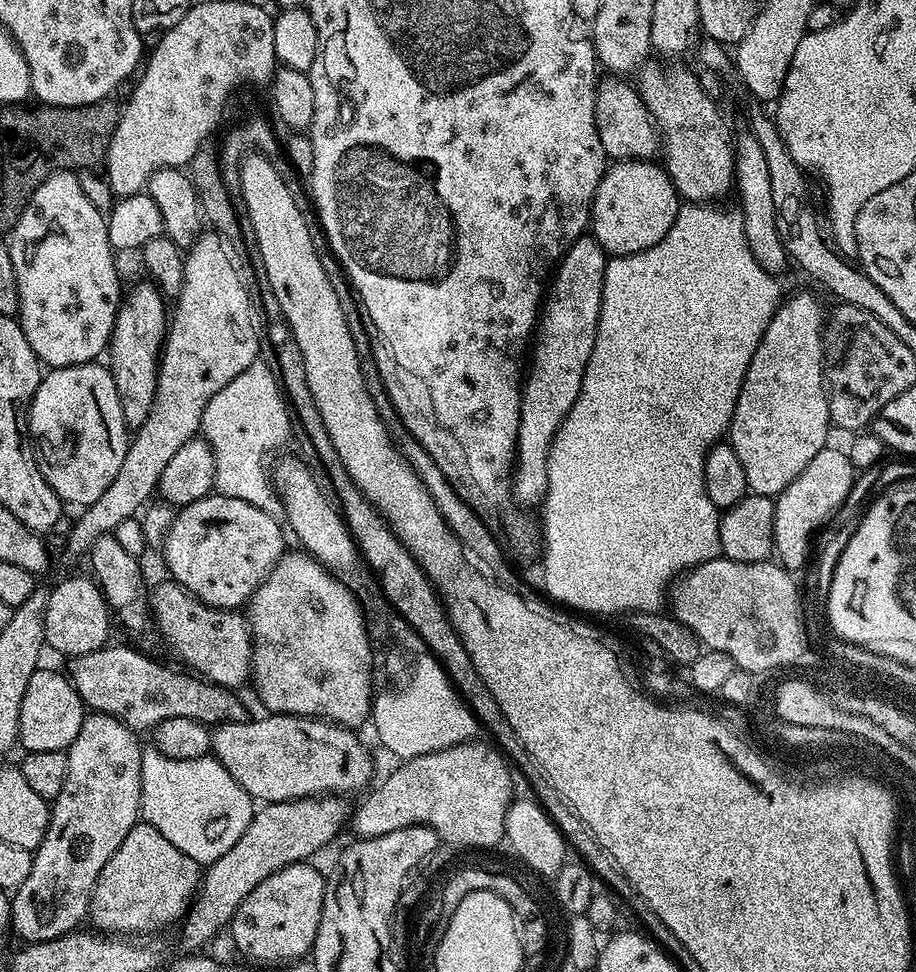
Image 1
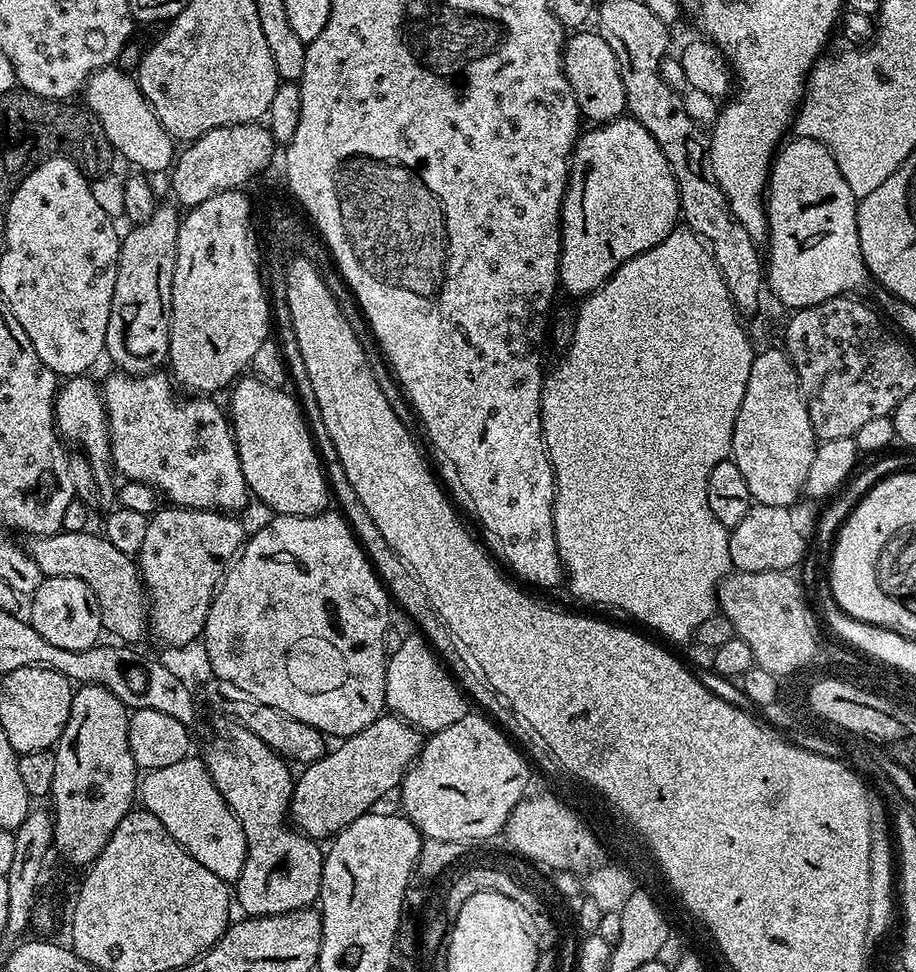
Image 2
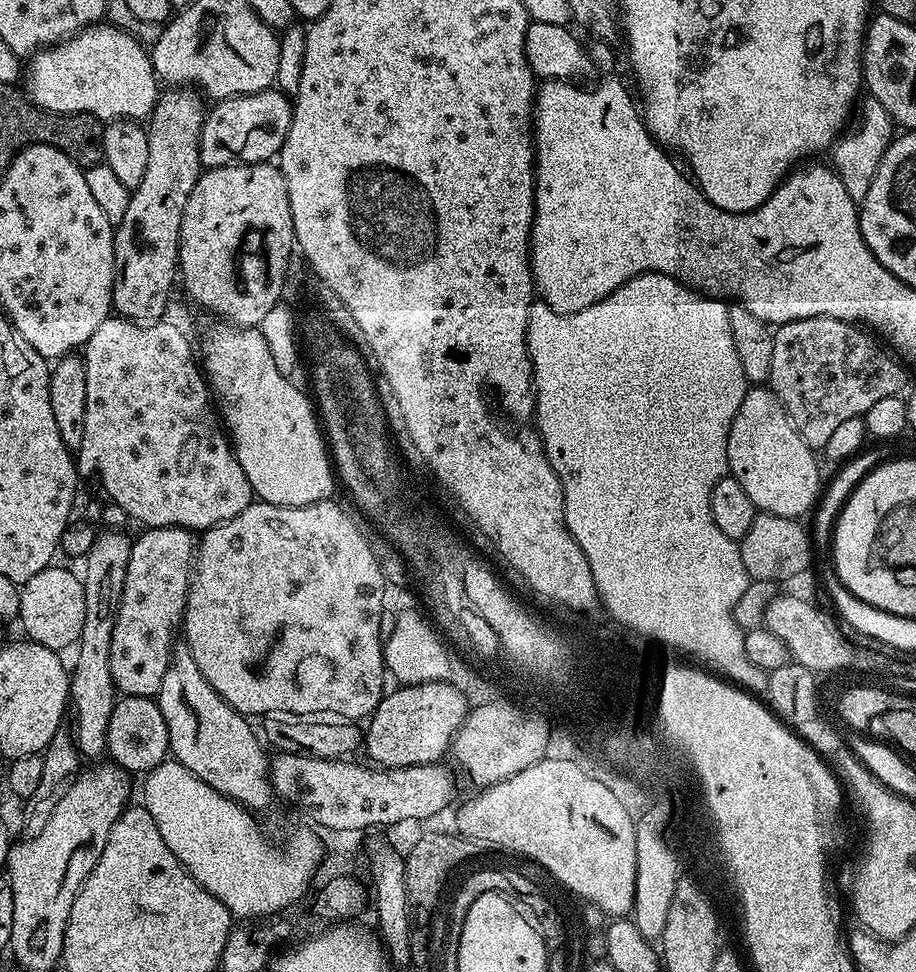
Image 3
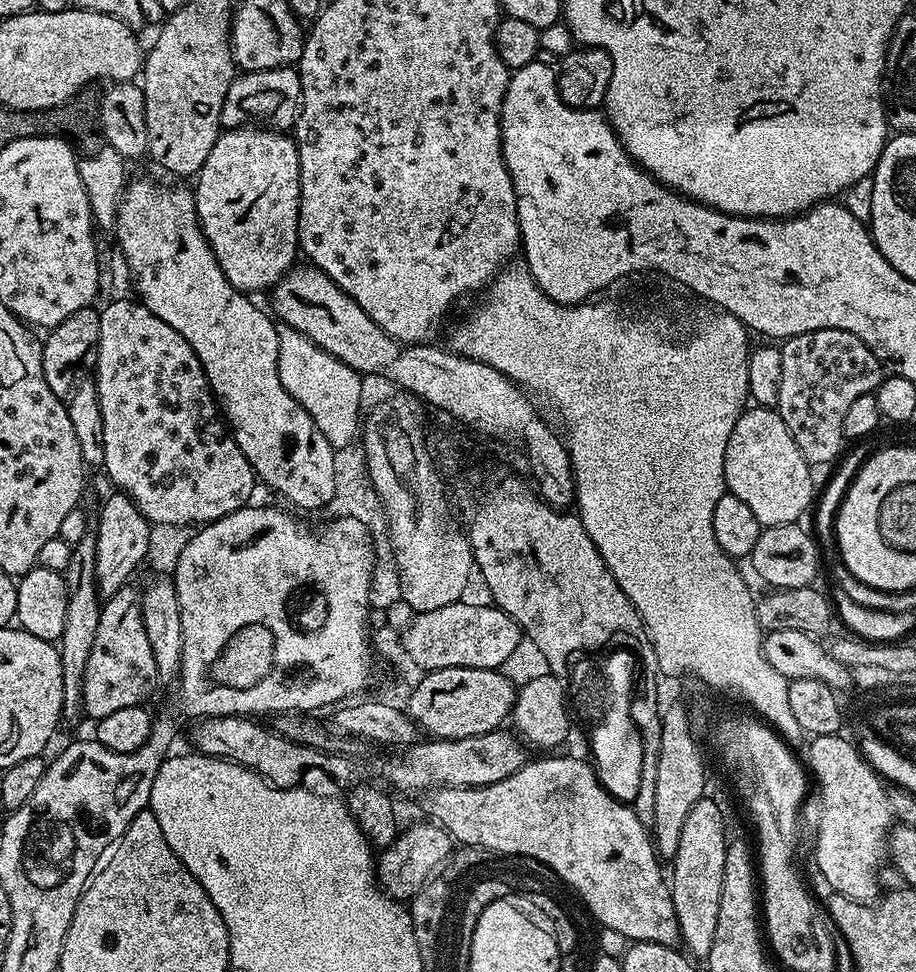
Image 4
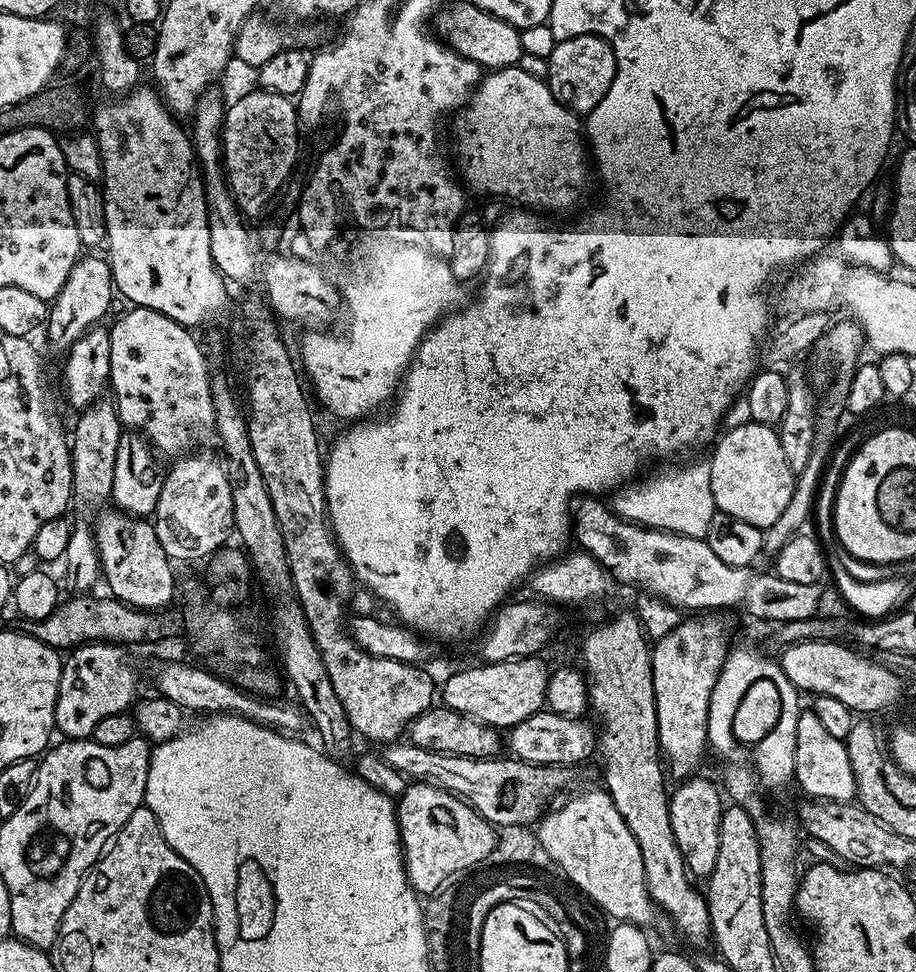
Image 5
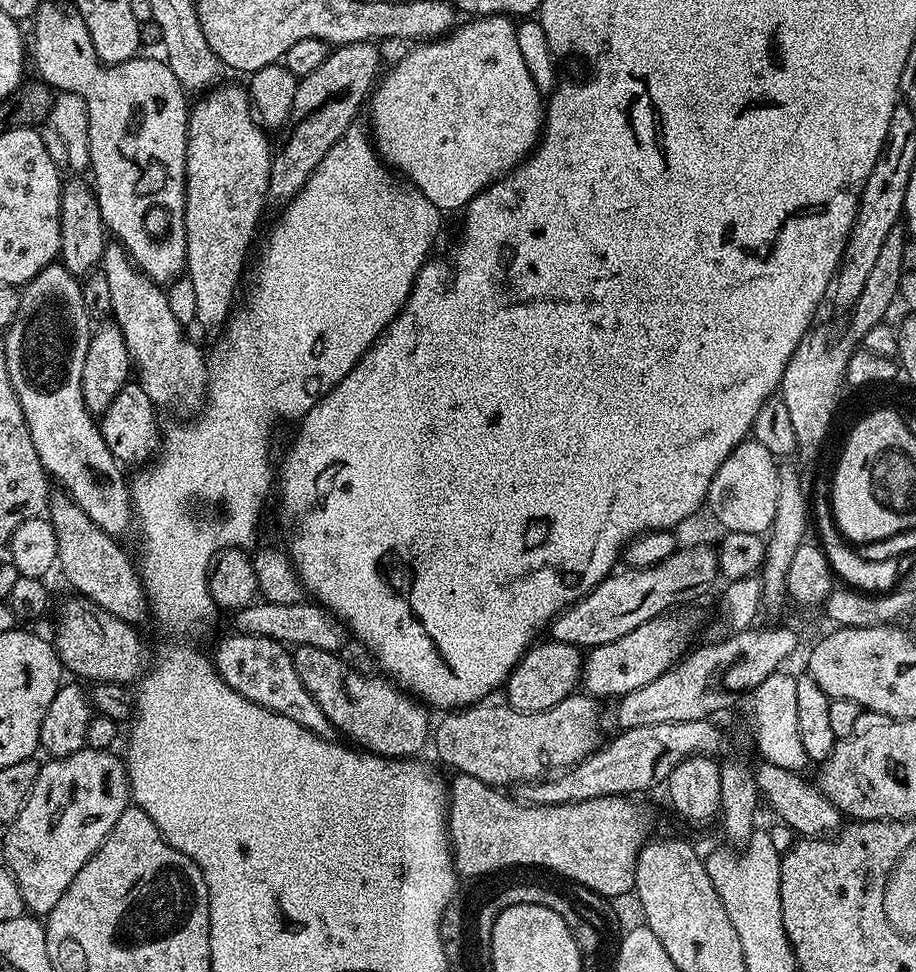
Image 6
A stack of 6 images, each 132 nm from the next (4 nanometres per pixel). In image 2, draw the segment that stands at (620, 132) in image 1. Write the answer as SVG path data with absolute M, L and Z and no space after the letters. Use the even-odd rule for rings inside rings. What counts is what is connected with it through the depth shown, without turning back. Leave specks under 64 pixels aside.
M576 30L567 37L564 46L564 73L574 90L574 98L580 107L581 117L593 125L607 124L626 112L626 90L622 86L622 74L618 70L618 58L599 31Z

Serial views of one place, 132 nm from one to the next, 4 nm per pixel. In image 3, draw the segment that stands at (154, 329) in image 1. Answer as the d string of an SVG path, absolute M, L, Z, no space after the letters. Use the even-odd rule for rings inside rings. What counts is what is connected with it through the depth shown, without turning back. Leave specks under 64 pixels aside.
M176 86L159 97L146 120L150 154L146 161L146 174L142 182L130 192L130 206L120 224L115 225L114 258L116 277L112 283L112 306L117 316L124 316L136 324L154 324L165 319L168 299L172 296L172 283L178 280L180 259L180 227L182 214L186 210L186 198L198 182L202 165L200 163L200 135L206 115L206 100L199 91L188 86Z

